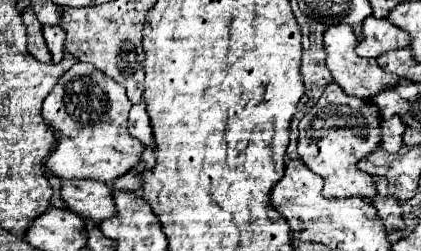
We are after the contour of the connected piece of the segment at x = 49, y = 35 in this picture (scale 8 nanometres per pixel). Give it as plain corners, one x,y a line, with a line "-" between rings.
43,26
43,36
47,42
47,48
53,56
53,62
57,64
63,58
63,40
65,40
65,30
61,26

